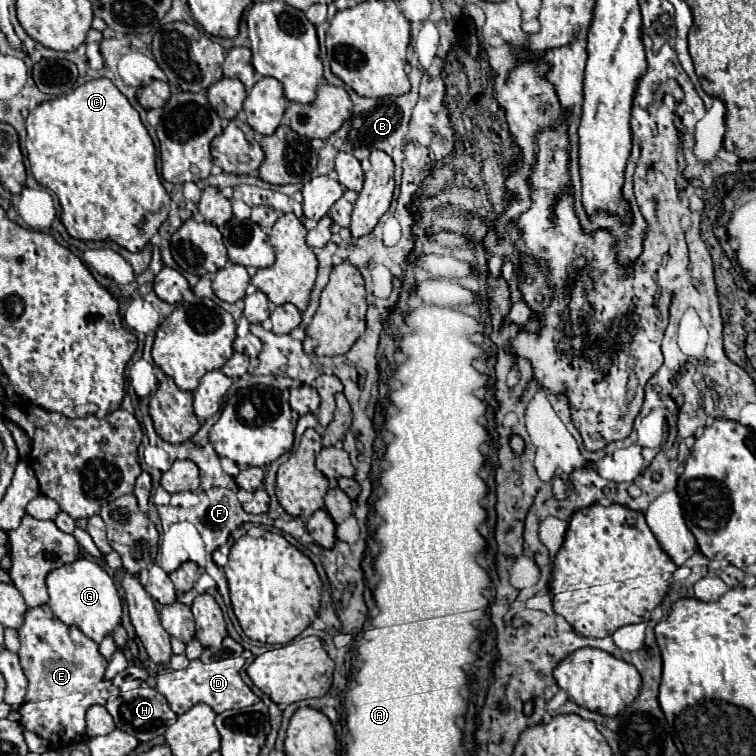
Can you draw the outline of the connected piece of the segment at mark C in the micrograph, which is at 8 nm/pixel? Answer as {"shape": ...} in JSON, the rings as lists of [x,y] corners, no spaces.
{"shape":[[[92,79],[64,97],[40,103],[26,119],[26,155],[34,179],[48,187],[62,205],[62,223],[70,237],[82,241],[114,241],[140,253],[168,217],[170,195],[156,171],[156,149],[138,111],[112,85],[110,79]]]}

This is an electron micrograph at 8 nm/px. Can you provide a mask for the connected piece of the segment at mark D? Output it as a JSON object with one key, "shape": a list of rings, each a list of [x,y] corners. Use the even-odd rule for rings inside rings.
{"shape":[[[242,653],[240,657],[230,657],[222,661],[212,661],[212,663],[202,663],[200,659],[190,661],[190,665],[182,671],[168,671],[162,669],[156,675],[156,689],[168,699],[168,705],[176,715],[186,713],[192,709],[196,703],[206,703],[210,705],[216,713],[222,713],[226,709],[242,709],[258,703],[258,695],[242,681],[240,669],[244,661],[250,657],[250,653]]]}

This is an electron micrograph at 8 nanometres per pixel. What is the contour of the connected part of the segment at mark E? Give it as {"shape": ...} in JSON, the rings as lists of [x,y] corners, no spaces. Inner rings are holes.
{"shape":[[[40,605],[30,609],[24,615],[24,625],[18,629],[20,635],[20,667],[28,679],[28,693],[26,693],[26,703],[20,707],[20,725],[28,731],[36,731],[40,737],[44,737],[52,749],[56,747],[68,747],[70,741],[86,733],[86,721],[84,715],[88,707],[92,705],[106,705],[106,699],[110,695],[116,695],[118,689],[104,679],[104,669],[108,661],[98,653],[98,643],[88,641],[84,633],[76,627],[66,627],[48,605]]]}

